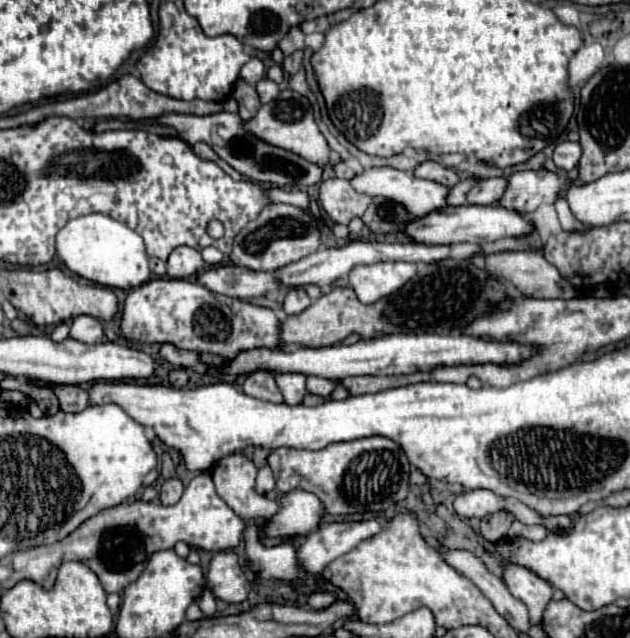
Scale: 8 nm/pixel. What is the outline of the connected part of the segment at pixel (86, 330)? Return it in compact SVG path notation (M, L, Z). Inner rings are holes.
M80 315L70 327L70 337L82 343L98 343L104 337L102 323L90 315Z

